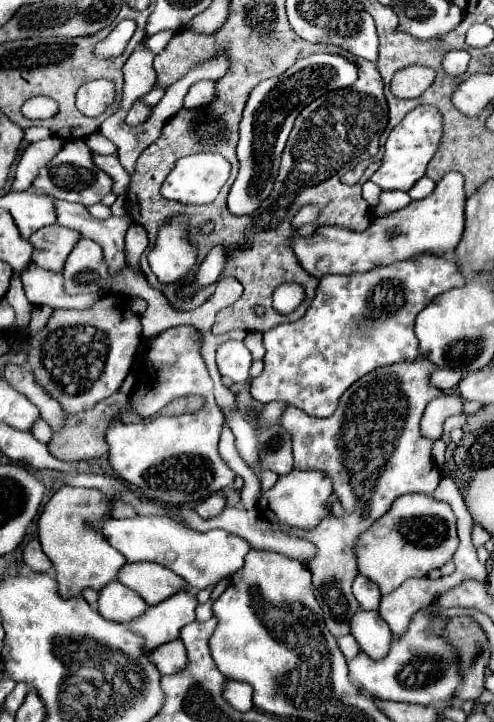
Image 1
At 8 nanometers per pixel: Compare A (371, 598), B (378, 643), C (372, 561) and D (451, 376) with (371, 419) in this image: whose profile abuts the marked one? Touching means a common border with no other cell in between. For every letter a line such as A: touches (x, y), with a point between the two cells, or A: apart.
A: touches (353, 592)
B: touches (351, 620)
C: touches (380, 517)
D: touches (434, 385)

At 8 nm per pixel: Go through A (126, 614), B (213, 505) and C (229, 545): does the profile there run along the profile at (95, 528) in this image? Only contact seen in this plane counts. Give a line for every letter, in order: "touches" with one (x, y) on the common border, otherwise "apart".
A: touches (107, 584)
B: apart
C: touches (109, 542)

